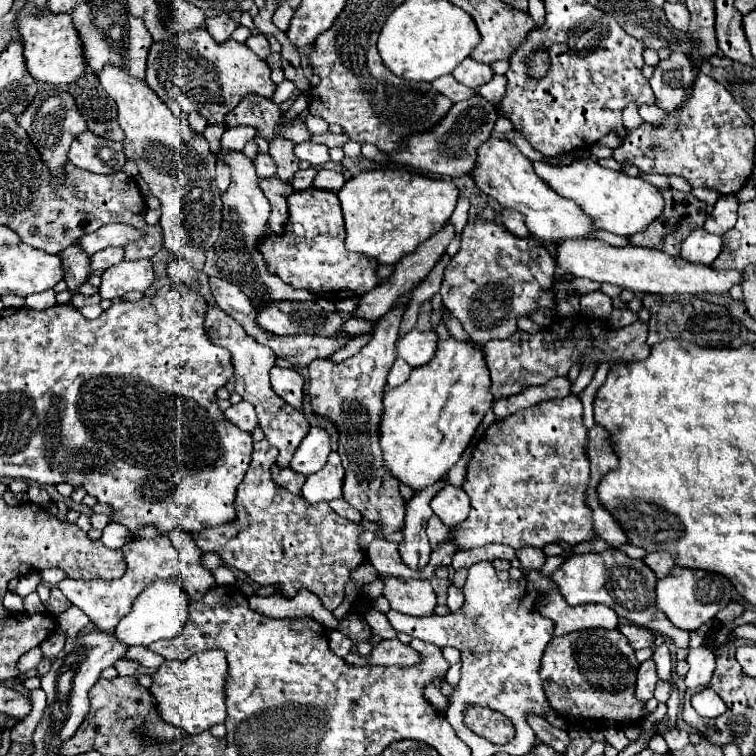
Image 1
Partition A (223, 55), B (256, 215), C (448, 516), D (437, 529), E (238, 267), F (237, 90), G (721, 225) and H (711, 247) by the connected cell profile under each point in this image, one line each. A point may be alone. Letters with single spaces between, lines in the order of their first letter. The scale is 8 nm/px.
A F
B E
C
D
G
H

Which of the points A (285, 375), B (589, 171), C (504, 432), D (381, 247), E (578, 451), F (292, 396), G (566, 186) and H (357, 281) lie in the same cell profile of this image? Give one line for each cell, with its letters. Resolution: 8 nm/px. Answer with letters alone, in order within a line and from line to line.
A F
B G
C E
D
H

